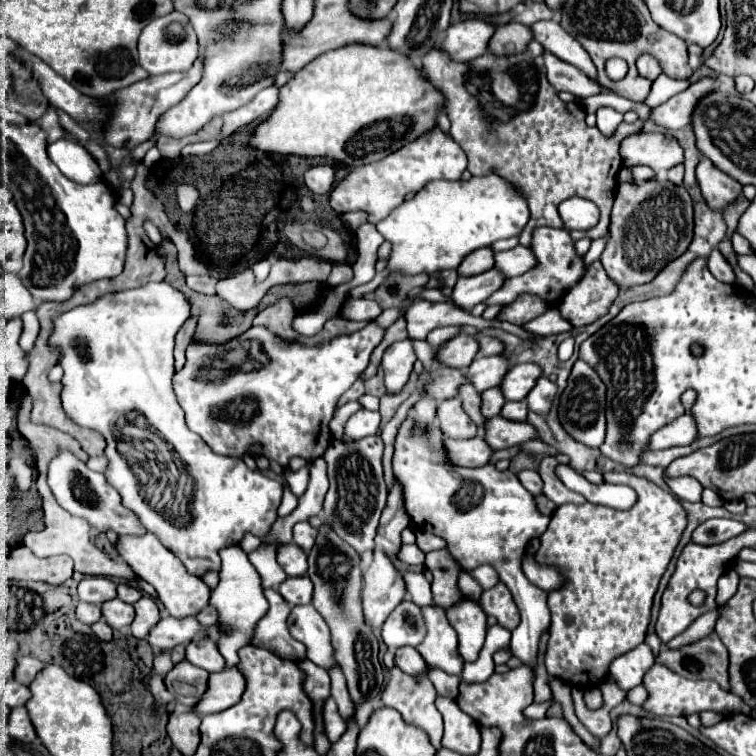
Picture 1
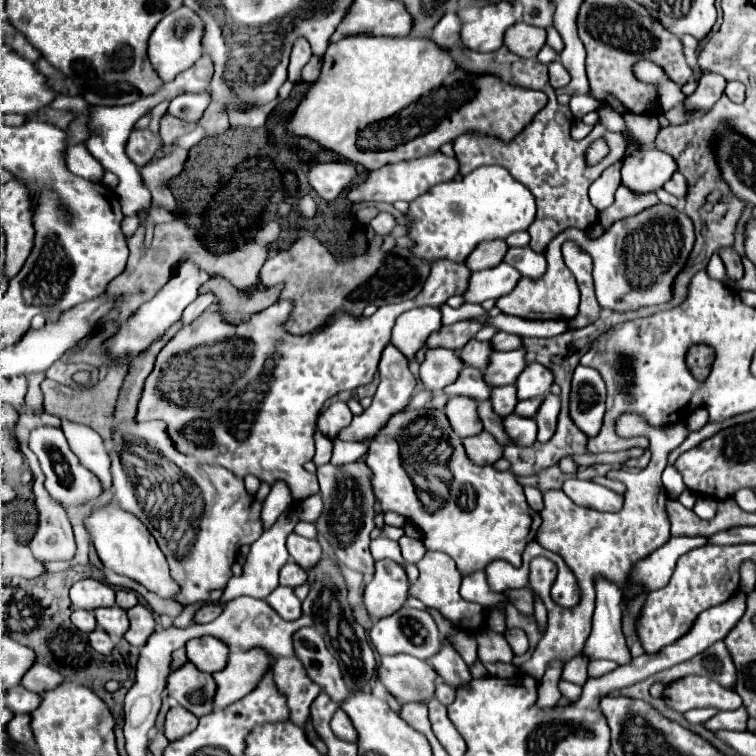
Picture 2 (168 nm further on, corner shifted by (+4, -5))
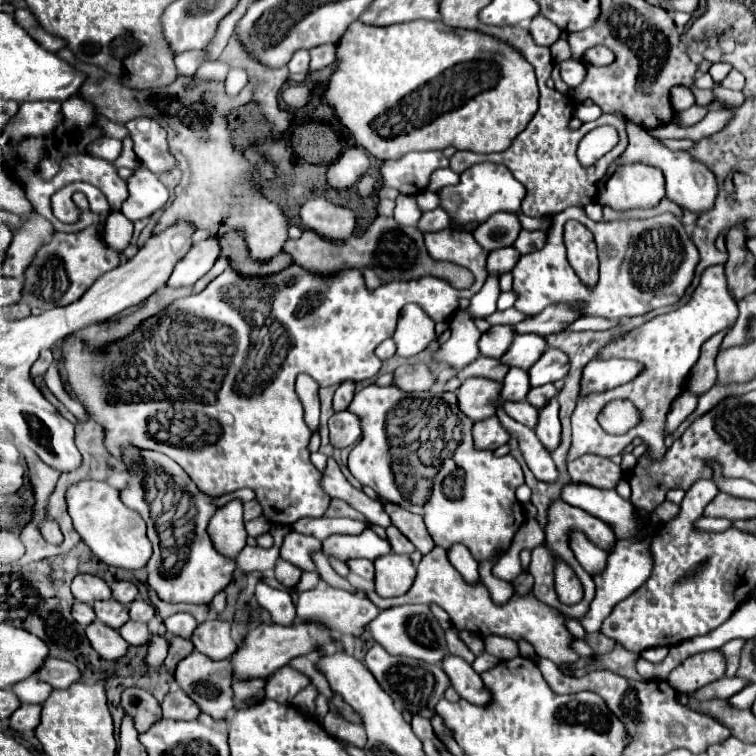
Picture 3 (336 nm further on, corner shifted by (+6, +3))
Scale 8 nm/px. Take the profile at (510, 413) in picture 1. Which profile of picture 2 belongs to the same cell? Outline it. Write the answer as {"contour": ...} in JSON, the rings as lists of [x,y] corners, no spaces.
{"contour":[[[539,396],[539,398],[529,398],[529,400],[523,400],[521,404],[517,404],[517,408],[515,408],[515,414],[531,418],[531,416],[535,416],[535,412],[539,410],[541,402],[543,402],[543,398],[541,398],[541,396]]]}

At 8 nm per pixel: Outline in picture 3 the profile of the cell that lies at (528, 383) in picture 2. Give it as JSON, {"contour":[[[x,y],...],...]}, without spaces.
{"contour":[[[547,348],[543,356],[529,368],[529,384],[531,386],[543,386],[547,382],[561,380],[567,374],[569,360],[563,352]]]}

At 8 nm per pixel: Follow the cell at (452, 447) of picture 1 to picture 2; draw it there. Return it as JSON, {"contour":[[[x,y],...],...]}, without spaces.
{"contour":[[[485,430],[477,436],[463,438],[463,446],[467,450],[467,456],[479,466],[495,464],[503,456],[503,446],[497,444],[497,440],[493,440],[493,436]]]}

